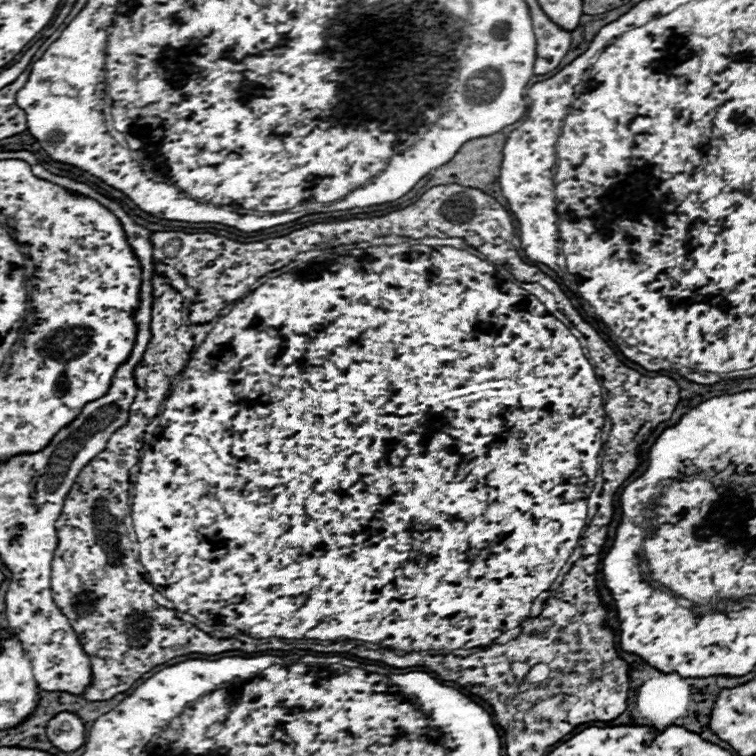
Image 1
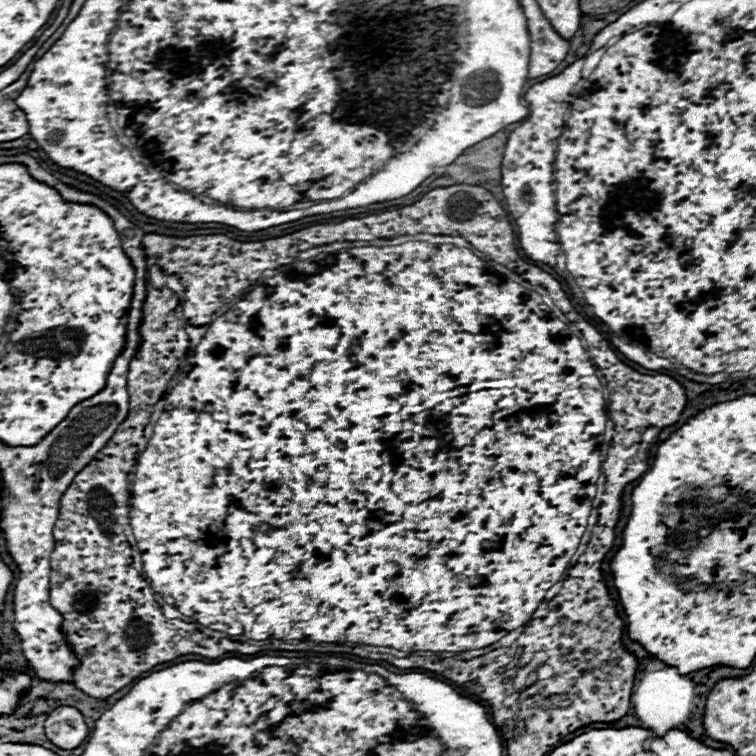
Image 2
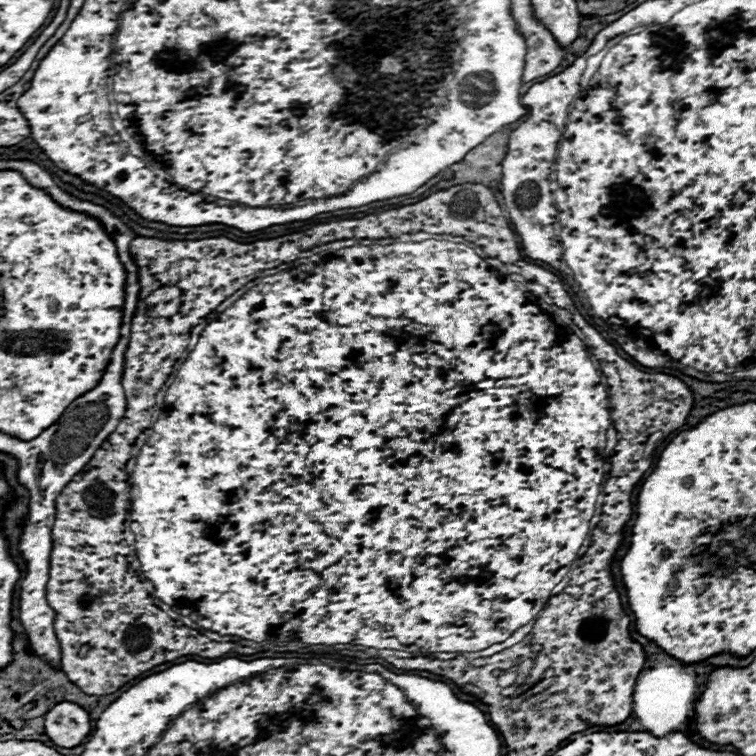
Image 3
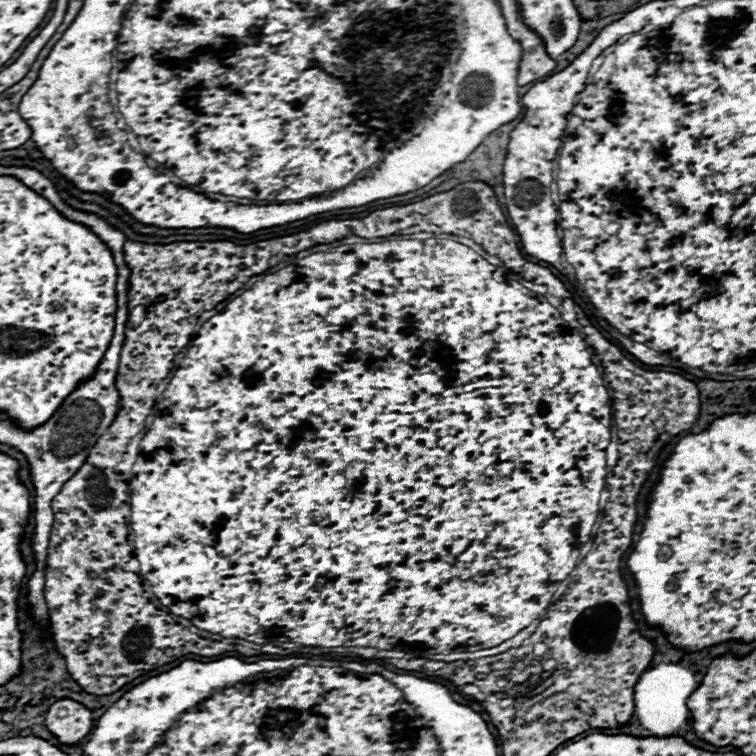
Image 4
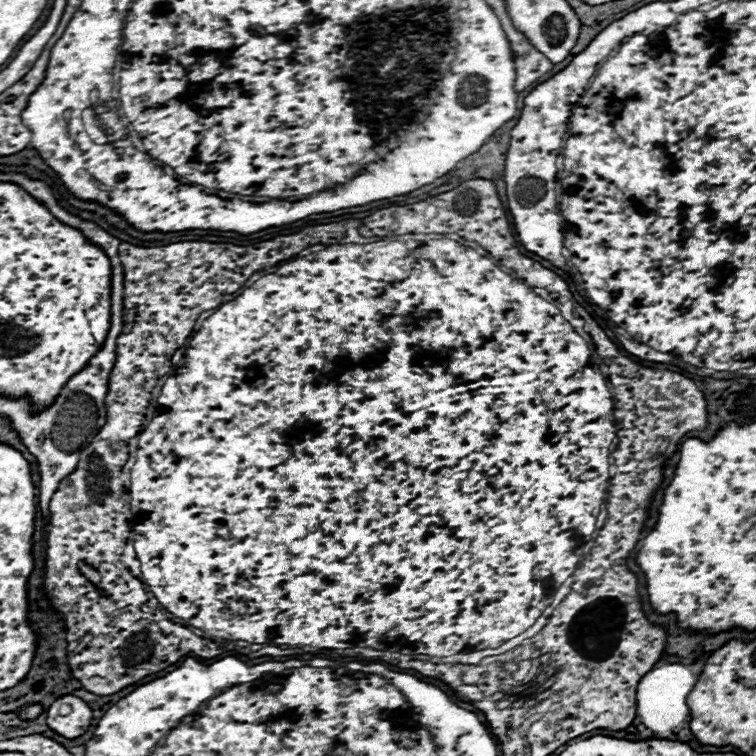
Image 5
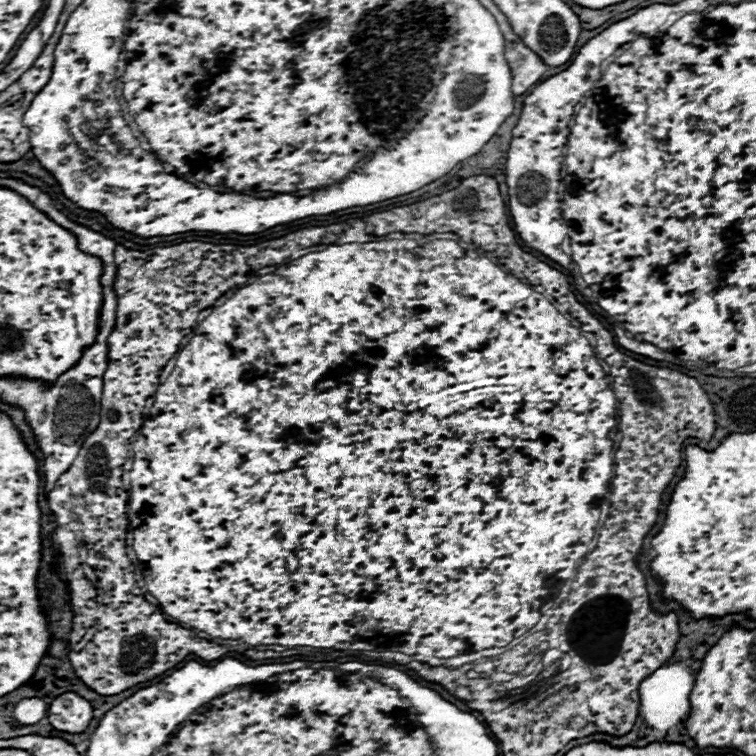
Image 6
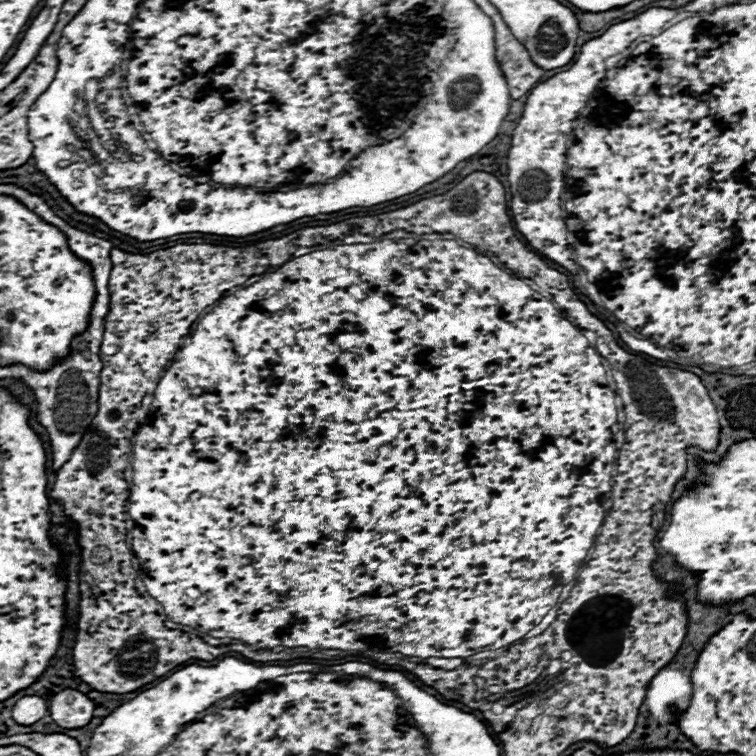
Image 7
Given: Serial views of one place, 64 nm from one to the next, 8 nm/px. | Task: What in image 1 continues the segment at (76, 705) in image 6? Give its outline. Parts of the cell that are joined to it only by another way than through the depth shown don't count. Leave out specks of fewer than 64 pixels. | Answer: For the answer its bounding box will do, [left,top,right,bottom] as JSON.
[46,712,86,752]

